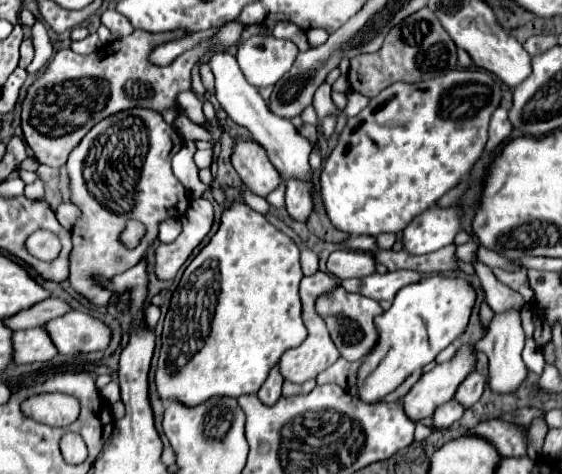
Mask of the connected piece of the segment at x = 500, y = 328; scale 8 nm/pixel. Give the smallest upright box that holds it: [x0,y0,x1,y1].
[475,309,527,393]

